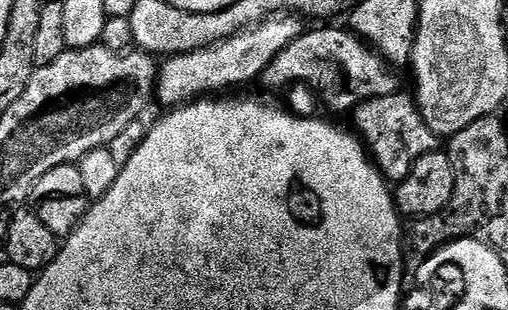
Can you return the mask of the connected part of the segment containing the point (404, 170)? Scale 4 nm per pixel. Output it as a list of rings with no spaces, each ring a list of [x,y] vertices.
[[[400,90],[396,94],[372,98],[359,104],[353,109],[353,116],[355,124],[353,127],[370,159],[391,185],[402,184],[404,178],[408,178],[414,163],[424,158],[424,154],[439,151],[440,138],[424,122],[417,99],[413,95],[405,96],[405,91]]]

